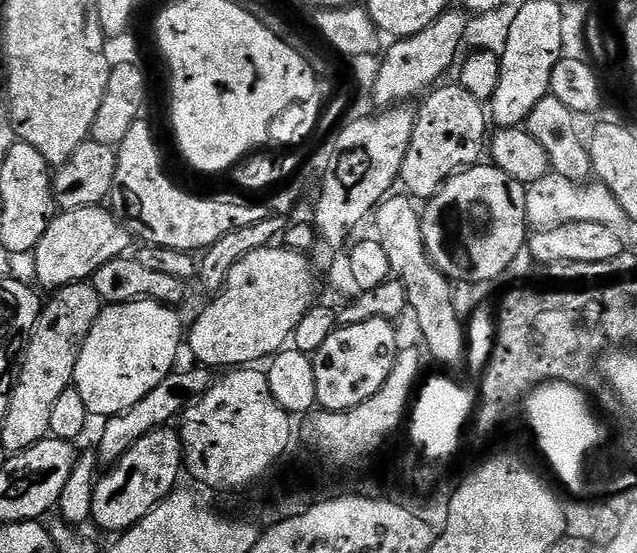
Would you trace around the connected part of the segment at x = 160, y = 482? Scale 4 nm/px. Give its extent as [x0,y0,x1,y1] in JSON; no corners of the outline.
[91,426,184,534]

